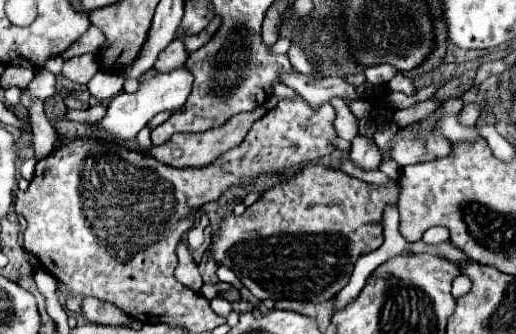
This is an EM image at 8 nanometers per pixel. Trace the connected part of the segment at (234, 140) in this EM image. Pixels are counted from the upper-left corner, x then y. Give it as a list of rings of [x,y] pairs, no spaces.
[[[258,107],[252,113],[240,113],[238,117],[232,117],[232,121],[228,121],[228,125],[222,125],[220,129],[210,129],[208,133],[176,133],[166,143],[152,145],[152,149],[148,149],[148,155],[154,157],[156,161],[164,163],[164,165],[170,165],[170,167],[200,167],[200,165],[208,165],[216,157],[226,153],[228,149],[240,145],[244,141],[244,137],[248,135],[248,129],[252,127],[252,123],[258,121],[264,113],[266,113],[266,109]]]

